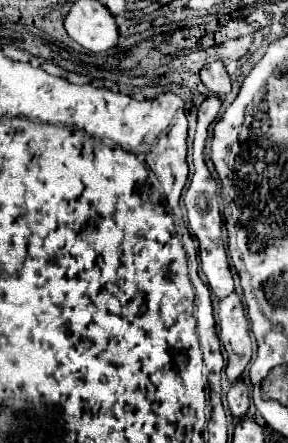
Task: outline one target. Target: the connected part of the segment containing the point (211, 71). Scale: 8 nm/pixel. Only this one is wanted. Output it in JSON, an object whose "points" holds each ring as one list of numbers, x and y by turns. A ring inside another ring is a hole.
{"points":[[211,62,201,68,201,82,217,96,225,96,231,92,231,78,225,72,223,62]]}

